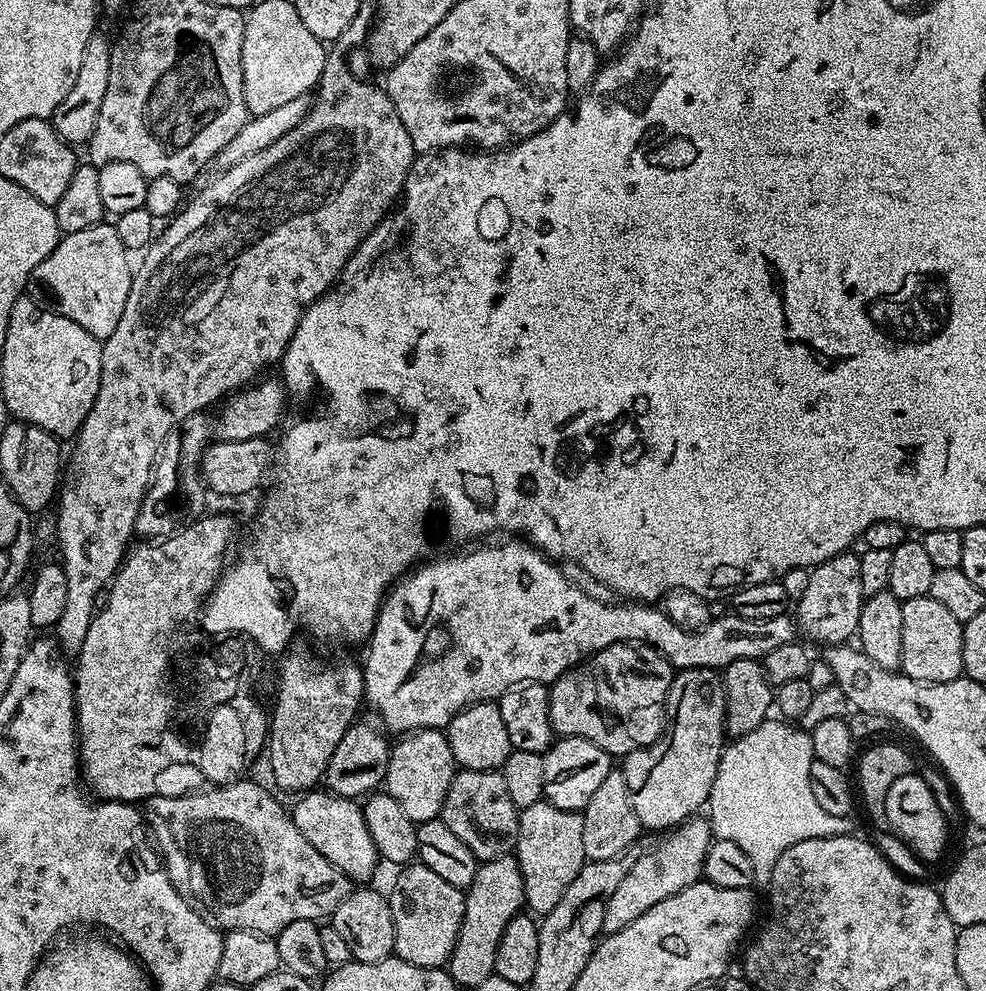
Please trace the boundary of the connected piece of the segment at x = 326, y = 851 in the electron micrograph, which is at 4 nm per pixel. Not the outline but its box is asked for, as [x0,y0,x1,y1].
[290,790,378,882]

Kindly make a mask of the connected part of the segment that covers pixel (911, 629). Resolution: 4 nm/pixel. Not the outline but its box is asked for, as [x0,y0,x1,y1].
[899,596,964,684]

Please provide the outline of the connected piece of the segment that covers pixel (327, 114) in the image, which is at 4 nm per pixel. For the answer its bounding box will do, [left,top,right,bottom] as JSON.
[54,3,417,653]

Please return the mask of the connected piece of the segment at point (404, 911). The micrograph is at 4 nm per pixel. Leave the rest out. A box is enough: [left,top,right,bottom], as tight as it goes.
[388,862,464,968]

